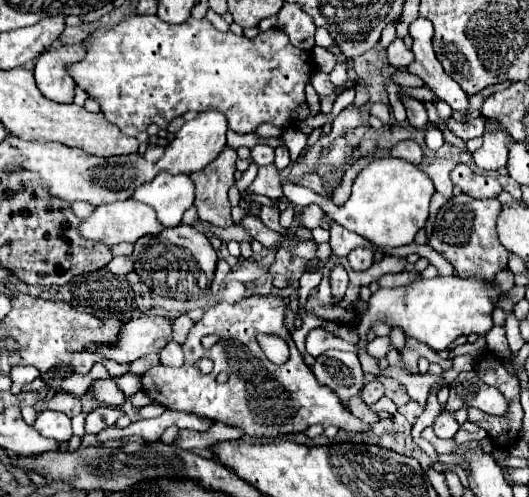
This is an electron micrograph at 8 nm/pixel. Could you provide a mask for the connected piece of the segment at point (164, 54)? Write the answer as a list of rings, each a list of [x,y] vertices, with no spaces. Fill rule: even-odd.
[[[128,16],[112,28],[94,32],[82,44],[88,50],[86,58],[72,64],[70,74],[88,96],[100,102],[104,116],[126,136],[136,136],[150,124],[166,128],[170,120],[188,110],[220,110],[226,116],[228,126],[238,134],[256,132],[264,122],[284,128],[298,106],[306,102],[304,88],[314,72],[312,52],[292,46],[284,30],[272,28],[260,32],[254,40],[248,40],[246,36],[236,36],[232,32],[218,32],[206,18],[196,20],[192,16],[182,24],[166,24],[158,16]]]

